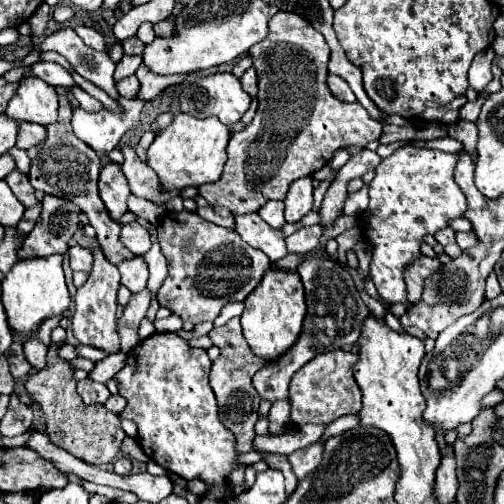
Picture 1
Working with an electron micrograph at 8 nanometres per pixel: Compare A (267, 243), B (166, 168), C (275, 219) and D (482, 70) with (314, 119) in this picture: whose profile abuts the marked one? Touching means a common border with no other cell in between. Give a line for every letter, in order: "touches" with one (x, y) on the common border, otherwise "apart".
A: touches (246, 214)
B: touches (223, 166)
C: touches (268, 201)
D: apart

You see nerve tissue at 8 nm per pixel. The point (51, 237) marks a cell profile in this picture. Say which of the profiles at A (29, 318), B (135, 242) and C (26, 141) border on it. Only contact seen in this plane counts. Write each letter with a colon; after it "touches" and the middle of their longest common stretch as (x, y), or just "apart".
A: touches (41, 256)
B: apart
C: apart

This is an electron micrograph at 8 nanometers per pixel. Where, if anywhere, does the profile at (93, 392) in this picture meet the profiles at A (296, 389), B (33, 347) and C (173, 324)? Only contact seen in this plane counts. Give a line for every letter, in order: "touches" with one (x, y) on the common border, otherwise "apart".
A: apart
B: apart
C: apart

